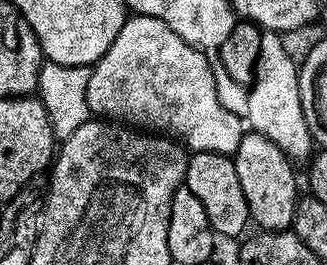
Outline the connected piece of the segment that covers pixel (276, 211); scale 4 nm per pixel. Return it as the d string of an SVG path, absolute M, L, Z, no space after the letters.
M254 132L244 133L241 144L233 156L237 168L237 180L241 180L241 192L245 192L250 221L260 231L286 230L295 215L295 170L292 159L265 136Z

